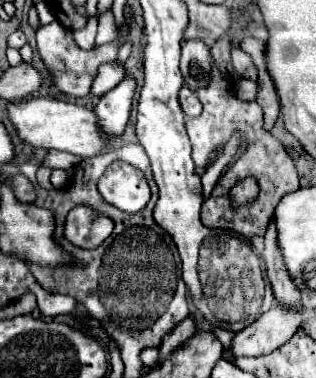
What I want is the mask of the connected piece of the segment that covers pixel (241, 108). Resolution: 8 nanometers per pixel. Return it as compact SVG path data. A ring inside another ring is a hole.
M213 67L213 79L205 91L197 91L197 97L203 103L203 115L195 119L187 119L187 133L193 145L193 161L199 167L211 165L211 159L215 157L215 147L221 147L227 143L229 137L233 137L233 131L241 131L241 137L247 139L247 149L243 153L243 161L235 161L229 171L219 179L215 185L211 197L203 203L201 209L201 221L207 223L207 227L227 229L245 235L247 239L263 235L267 231L267 225L271 221L271 215L281 201L285 193L299 189L299 175L293 165L293 159L289 157L287 149L279 139L275 139L269 131L263 129L263 111L261 107L253 103L245 103L233 95L231 83L223 79L217 67ZM245 177L253 177L259 183L259 197L249 207L231 207L227 205L227 191L239 183Z

